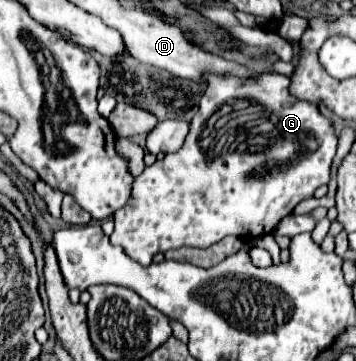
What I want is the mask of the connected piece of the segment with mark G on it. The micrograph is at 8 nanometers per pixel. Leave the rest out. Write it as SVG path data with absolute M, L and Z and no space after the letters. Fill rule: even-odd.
M261 73L259 77L247 81L209 75L207 91L201 97L199 111L191 121L183 147L145 167L145 171L137 177L131 205L125 205L125 209L119 209L113 215L115 231L111 235L111 243L121 245L127 255L141 265L151 265L155 255L183 245L209 247L227 235L249 239L261 237L271 233L297 203L311 199L317 187L327 185L329 167L337 151L337 135L317 105L293 99L287 87L289 79L279 73ZM213 131L225 133L225 147L219 153L213 153ZM267 167L273 167L271 173L265 173ZM255 171L263 173L263 179L253 177Z

